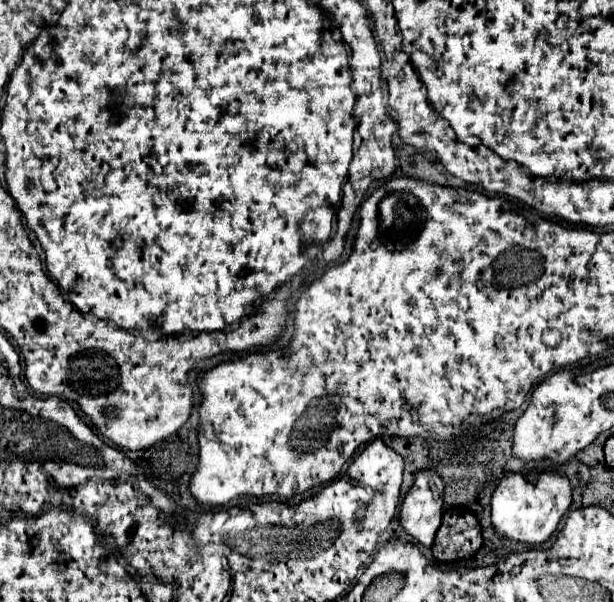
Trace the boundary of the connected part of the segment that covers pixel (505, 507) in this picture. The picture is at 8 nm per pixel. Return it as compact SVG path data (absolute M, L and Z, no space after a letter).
M509 474L493 492L491 522L499 538L519 540L531 546L541 546L557 530L559 520L571 506L571 486L565 476L521 476Z

